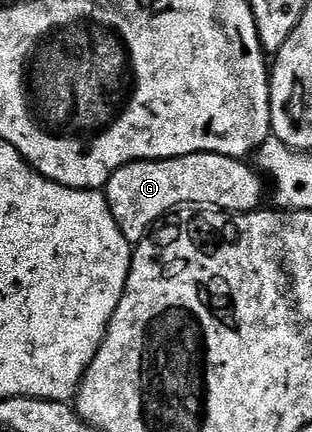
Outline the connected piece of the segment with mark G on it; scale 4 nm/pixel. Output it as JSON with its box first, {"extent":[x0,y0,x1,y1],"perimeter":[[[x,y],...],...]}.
{"extent":[106,153,264,239],"perimeter":[[[189,153],[183,157],[169,157],[166,161],[132,161],[115,169],[106,178],[106,203],[120,231],[128,239],[141,238],[145,234],[142,232],[157,217],[164,216],[177,205],[202,205],[198,207],[248,213],[263,204],[264,181],[246,163],[245,160],[225,157],[219,153]]]}

